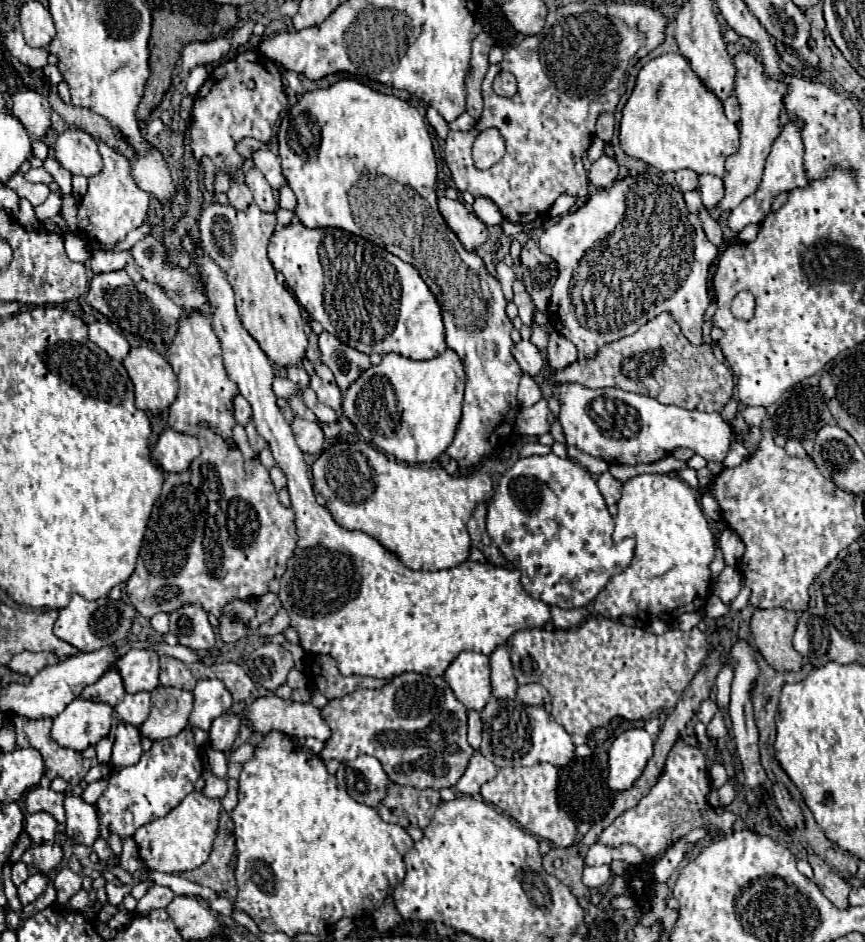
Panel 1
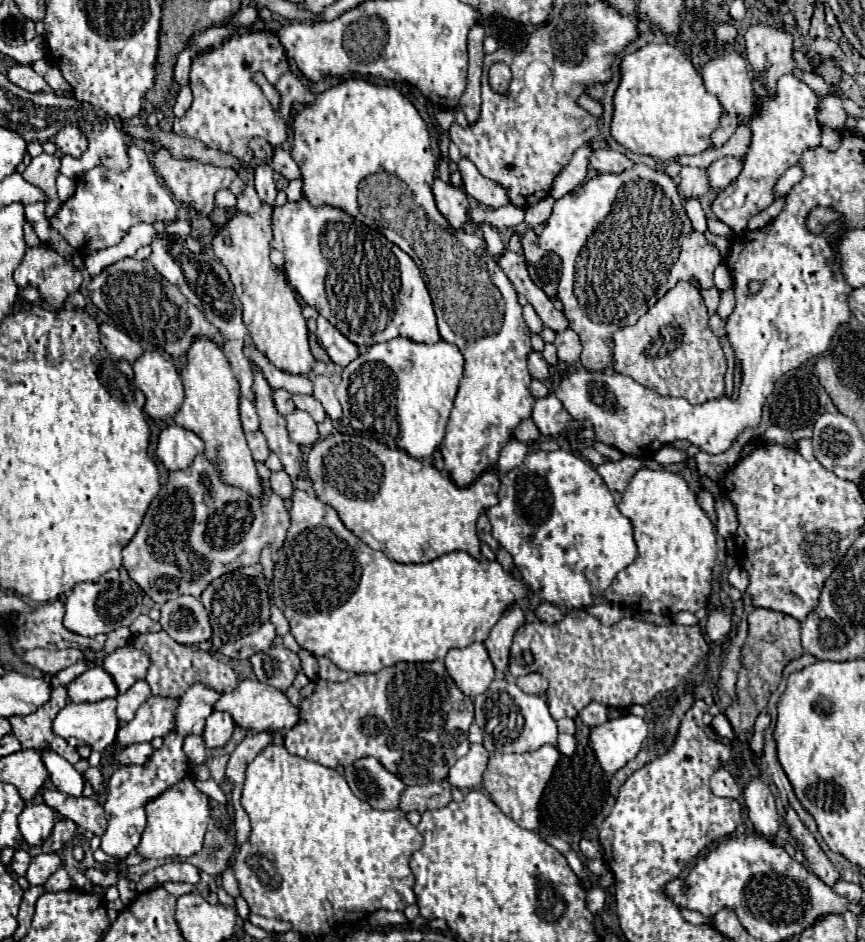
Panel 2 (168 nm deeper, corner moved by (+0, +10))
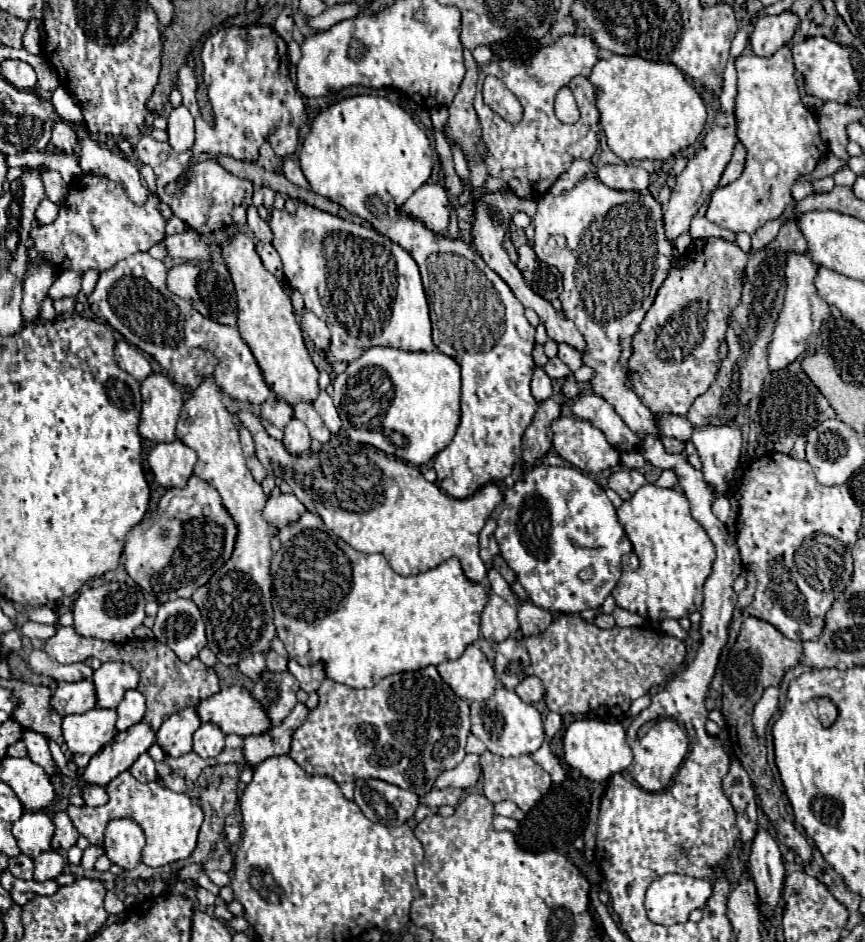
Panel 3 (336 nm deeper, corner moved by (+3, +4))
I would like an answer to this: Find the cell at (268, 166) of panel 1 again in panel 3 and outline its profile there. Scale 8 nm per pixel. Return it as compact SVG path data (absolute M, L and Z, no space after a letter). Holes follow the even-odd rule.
M284 158L284 162L282 162L282 174L284 174L292 184L296 184L296 186L300 186L300 188L308 188L308 182L306 182L300 166L298 166L292 158Z

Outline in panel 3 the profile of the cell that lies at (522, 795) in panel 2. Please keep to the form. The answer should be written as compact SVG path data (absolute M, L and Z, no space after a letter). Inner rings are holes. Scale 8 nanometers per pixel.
M484 752L480 756L480 766L482 766L482 774L484 774L484 782L482 782L482 788L484 788L484 796L496 804L496 802L502 802L502 800L510 800L514 802L522 812L528 812L542 796L542 790L548 790L552 780L550 780L550 774L538 766L532 756L528 754L522 754L522 756L516 756L516 758L500 758L500 756L494 756L492 752Z

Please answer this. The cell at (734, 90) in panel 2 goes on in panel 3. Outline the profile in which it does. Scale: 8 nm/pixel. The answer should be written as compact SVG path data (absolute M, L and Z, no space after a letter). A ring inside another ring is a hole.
M718 110L712 126L708 128L704 140L702 140L702 148L696 154L696 158L692 158L688 162L688 166L682 170L682 174L676 176L676 186L672 188L672 196L670 202L664 210L664 224L666 224L666 236L674 242L680 234L688 232L690 222L694 218L694 214L698 212L698 208L710 198L710 194L718 188L718 180L726 168L726 164L732 158L734 146L738 144L738 136L736 136L736 128L738 128L738 120L734 112L724 112Z

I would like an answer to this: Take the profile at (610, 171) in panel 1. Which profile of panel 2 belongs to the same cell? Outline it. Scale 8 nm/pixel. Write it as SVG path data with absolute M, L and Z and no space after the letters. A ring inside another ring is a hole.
M593 150L589 156L589 168L597 170L597 172L611 172L611 174L619 174L625 170L631 170L635 164L623 156L621 152L615 150Z

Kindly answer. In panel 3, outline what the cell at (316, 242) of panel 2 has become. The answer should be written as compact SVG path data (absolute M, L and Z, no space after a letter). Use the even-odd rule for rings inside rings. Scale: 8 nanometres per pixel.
M298 202L294 214L286 210L274 210L268 224L274 234L272 246L282 258L284 276L290 288L298 290L306 308L322 316L330 326L330 356L324 356L330 364L340 360L352 362L372 346L392 346L414 352L432 352L436 348L430 336L430 312L420 272L414 264L414 258L400 250L400 246L394 246L394 242L382 234L376 234L372 228L346 222L340 216L332 216L304 202Z

